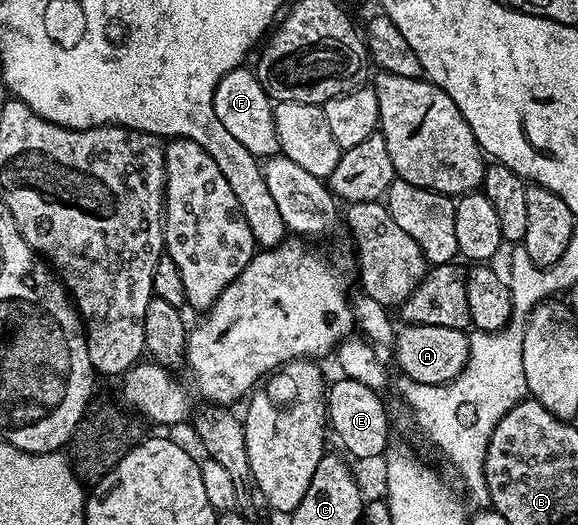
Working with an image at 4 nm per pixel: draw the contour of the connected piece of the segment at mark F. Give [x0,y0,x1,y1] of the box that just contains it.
[213,67,279,159]

